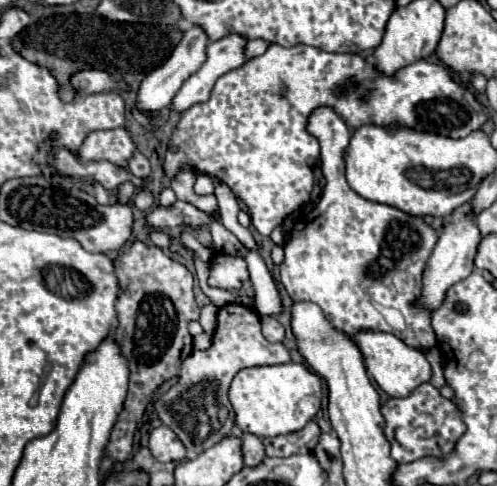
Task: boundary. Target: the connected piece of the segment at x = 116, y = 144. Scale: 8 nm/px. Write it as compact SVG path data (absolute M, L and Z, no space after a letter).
M121 126L121 128L113 128L113 130L89 132L87 138L83 140L81 148L75 152L75 158L81 164L109 160L111 164L129 170L129 160L135 152L139 152L137 144L129 136L129 130L125 126Z

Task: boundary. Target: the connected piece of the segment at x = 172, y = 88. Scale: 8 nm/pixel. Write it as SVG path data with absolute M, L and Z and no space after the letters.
M197 24L191 26L189 30L183 32L181 42L173 48L171 56L167 58L167 62L159 68L155 68L151 74L145 76L145 80L139 86L137 92L137 108L141 112L145 110L163 110L171 104L171 100L175 98L175 92L179 92L181 84L187 80L187 76L191 76L195 70L199 70L199 64L203 64L203 60L207 60L207 32L203 32L203 28L199 28Z

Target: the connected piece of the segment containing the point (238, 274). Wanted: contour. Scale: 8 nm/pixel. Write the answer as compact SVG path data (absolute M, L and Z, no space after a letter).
M215 254L211 260L211 274L209 274L209 286L217 288L239 288L243 280L249 278L247 262L237 256L229 254Z

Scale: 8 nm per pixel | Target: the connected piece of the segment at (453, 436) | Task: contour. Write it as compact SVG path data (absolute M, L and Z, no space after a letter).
M421 384L405 398L389 398L381 406L385 418L385 438L391 444L391 458L397 464L407 464L411 460L421 460L423 456L447 456L455 448L455 440L463 436L465 424L459 416L459 408L449 398L443 398L439 388L433 384Z

